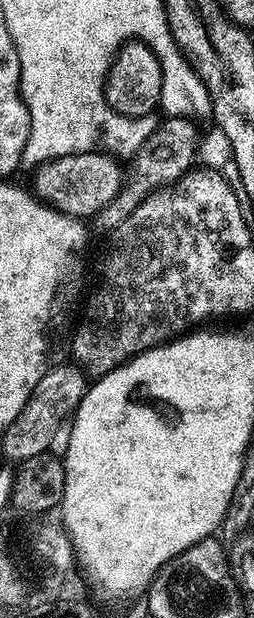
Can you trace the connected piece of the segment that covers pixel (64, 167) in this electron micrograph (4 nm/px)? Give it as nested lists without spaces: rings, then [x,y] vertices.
[[[102,150],[72,153],[70,156],[61,156],[49,160],[46,164],[37,165],[33,169],[33,191],[59,212],[77,214],[82,218],[108,207],[122,188],[122,168],[113,160],[115,158],[113,155],[100,151]]]

